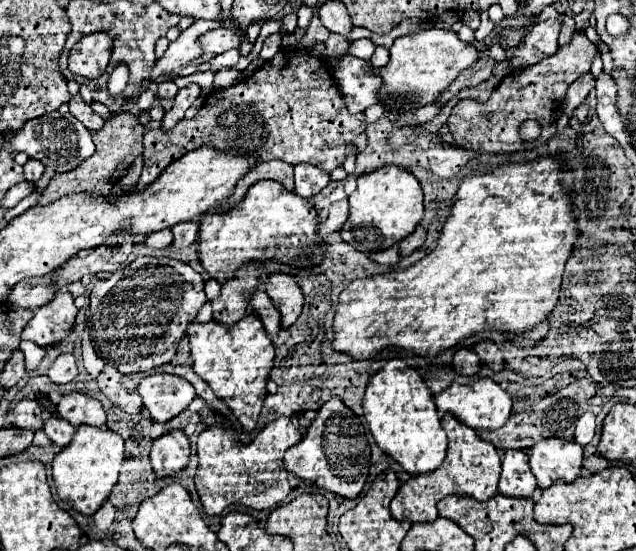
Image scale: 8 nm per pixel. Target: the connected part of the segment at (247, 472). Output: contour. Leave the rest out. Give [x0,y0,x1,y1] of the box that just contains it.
[196,417,302,515]

